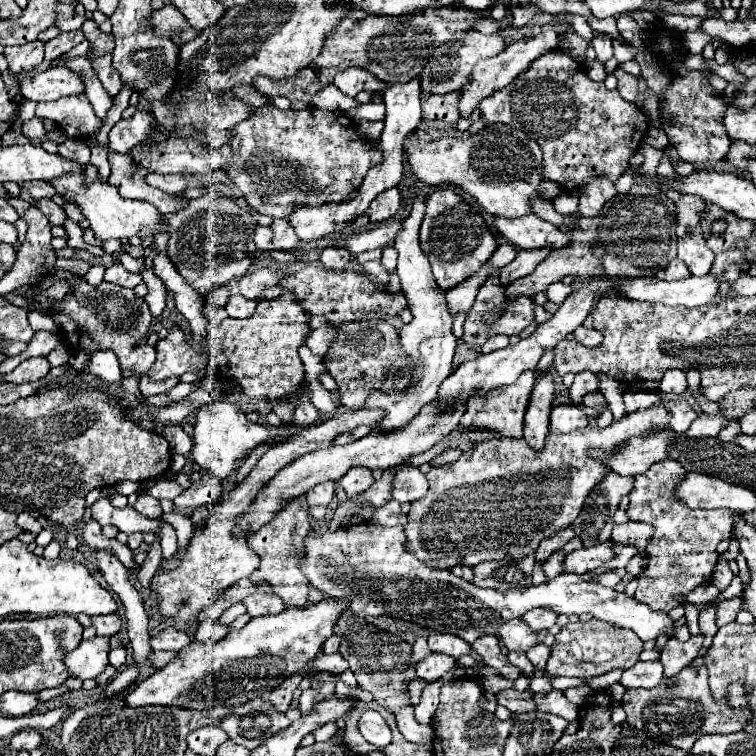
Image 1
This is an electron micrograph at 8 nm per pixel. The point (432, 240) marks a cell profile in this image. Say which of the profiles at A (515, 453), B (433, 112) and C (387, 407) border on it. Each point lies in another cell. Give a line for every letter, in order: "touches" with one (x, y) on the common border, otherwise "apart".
A: apart
B: apart
C: touches (427, 257)

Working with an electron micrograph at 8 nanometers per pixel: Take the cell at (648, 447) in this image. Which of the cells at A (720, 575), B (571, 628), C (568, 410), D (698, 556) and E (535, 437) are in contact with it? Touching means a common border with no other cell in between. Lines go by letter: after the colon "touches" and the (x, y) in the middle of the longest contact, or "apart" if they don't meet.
A: apart
B: apart
C: apart
D: touches (651, 466)
E: apart

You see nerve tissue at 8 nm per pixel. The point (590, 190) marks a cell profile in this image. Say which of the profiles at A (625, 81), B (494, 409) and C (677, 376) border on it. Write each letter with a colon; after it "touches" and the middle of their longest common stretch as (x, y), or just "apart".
A: apart
B: apart
C: apart

